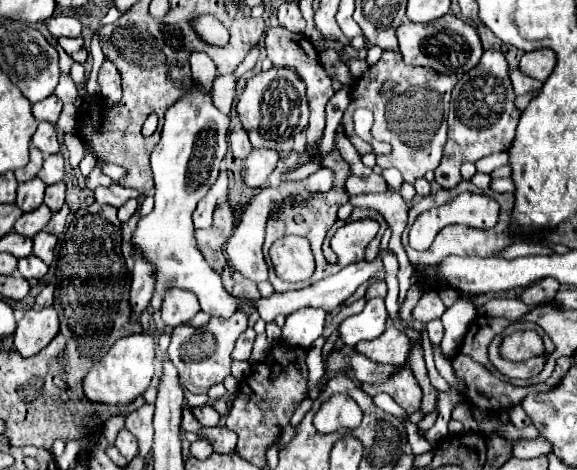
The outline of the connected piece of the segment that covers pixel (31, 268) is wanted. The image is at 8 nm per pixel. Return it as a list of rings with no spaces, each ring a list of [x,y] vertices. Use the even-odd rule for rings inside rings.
[[[26,256],[22,260],[18,260],[18,272],[26,278],[26,280],[32,280],[32,278],[42,278],[46,272],[48,272],[48,266],[38,258],[38,256]]]

